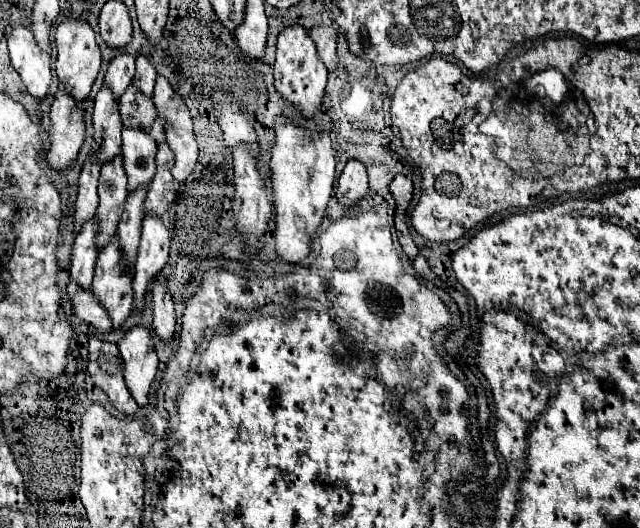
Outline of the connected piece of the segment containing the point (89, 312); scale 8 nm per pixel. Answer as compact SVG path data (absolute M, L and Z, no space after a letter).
M71 281L67 291L73 301L73 311L81 321L93 325L99 331L111 331L111 317L91 289L83 289L77 281Z

